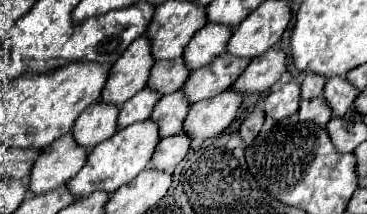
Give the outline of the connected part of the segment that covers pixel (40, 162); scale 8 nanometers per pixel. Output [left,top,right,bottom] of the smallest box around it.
[29,134,87,194]

